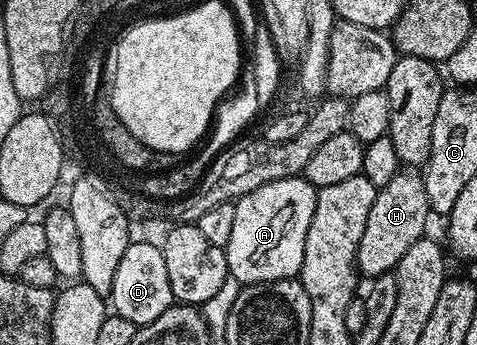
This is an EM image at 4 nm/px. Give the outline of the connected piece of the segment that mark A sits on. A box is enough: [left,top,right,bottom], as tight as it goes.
[226,177,318,284]

